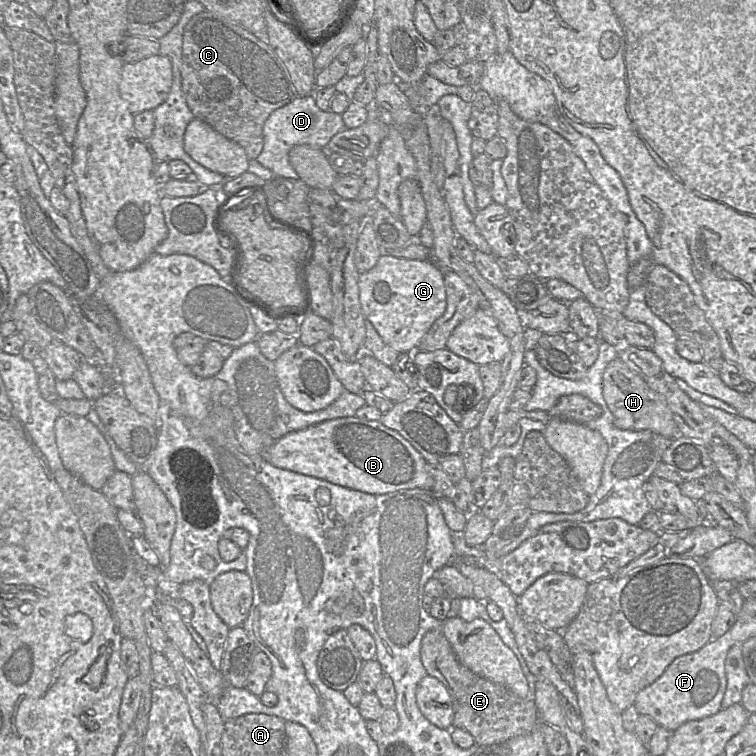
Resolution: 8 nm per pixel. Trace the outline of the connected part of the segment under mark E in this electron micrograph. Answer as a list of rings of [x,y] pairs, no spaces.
[[[441,628],[426,632],[421,641],[421,660],[427,674],[444,684],[453,702],[453,727],[469,732],[475,743],[489,746],[530,733],[538,723],[533,698],[522,699],[507,687],[485,679],[460,663]]]

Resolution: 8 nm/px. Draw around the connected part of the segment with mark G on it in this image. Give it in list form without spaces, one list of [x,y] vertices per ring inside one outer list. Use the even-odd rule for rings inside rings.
[[[382,254],[376,265],[358,278],[362,312],[384,343],[397,353],[413,353],[424,335],[446,310],[444,270],[434,260],[410,260]]]

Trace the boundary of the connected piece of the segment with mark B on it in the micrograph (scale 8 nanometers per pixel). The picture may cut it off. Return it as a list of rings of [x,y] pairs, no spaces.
[[[357,416],[327,420],[284,435],[264,449],[262,456],[275,467],[369,494],[414,488],[433,493],[434,480],[426,469],[426,460],[409,441],[380,420]]]

